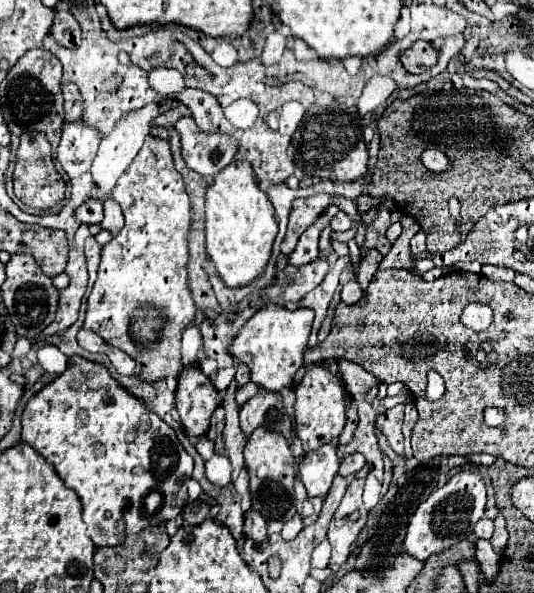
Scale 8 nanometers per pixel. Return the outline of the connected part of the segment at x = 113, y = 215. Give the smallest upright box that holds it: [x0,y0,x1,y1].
[102,199,122,233]

